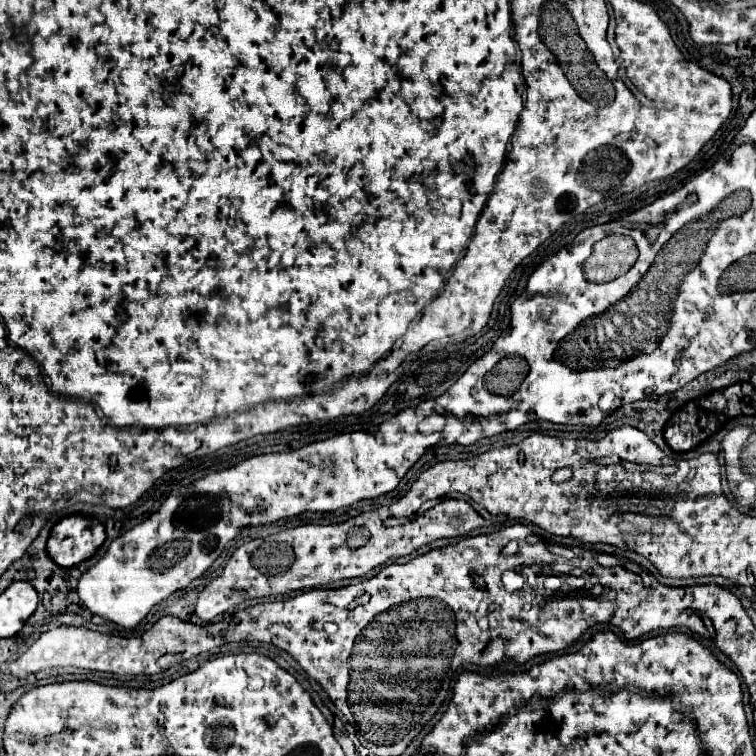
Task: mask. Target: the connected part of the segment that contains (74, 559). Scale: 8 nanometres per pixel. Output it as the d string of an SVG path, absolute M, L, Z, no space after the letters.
M69 515L61 519L47 539L47 553L59 567L73 567L89 557L105 541L105 527L91 517Z

